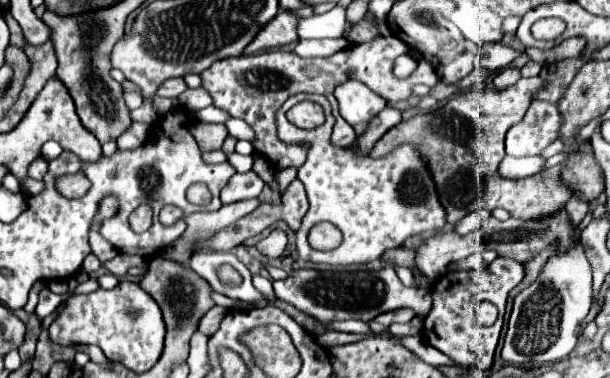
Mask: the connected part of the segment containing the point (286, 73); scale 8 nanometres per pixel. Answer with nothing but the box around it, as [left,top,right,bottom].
[201,36,439,170]

